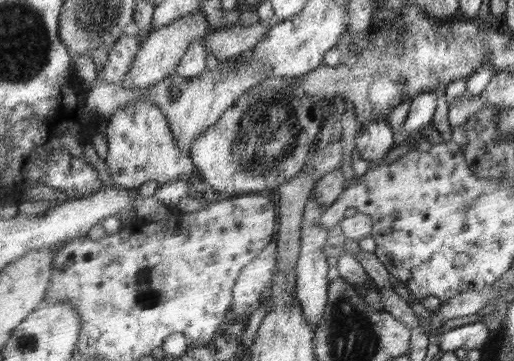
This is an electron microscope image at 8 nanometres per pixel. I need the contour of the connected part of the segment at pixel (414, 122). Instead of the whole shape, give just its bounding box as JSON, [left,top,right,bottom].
[396,91,440,143]

